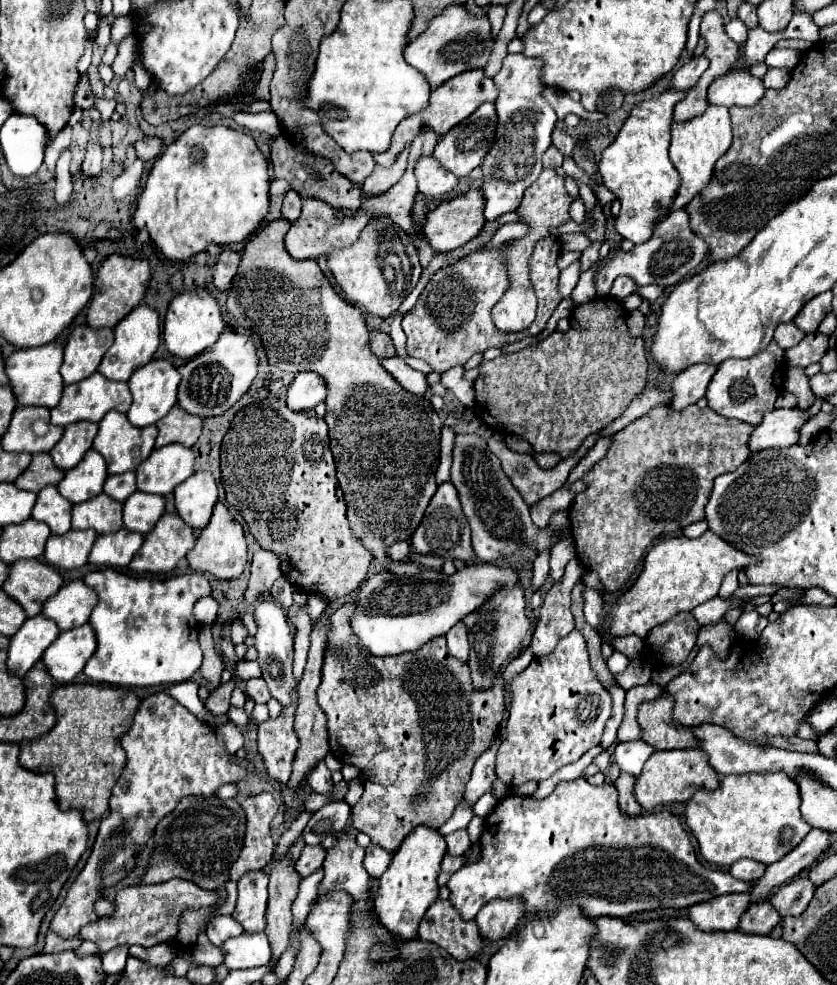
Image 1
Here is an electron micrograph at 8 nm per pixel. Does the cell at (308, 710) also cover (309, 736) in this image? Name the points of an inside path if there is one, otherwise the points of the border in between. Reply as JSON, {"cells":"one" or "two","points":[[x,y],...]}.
{"cells":"one","points":[[309,723]]}

